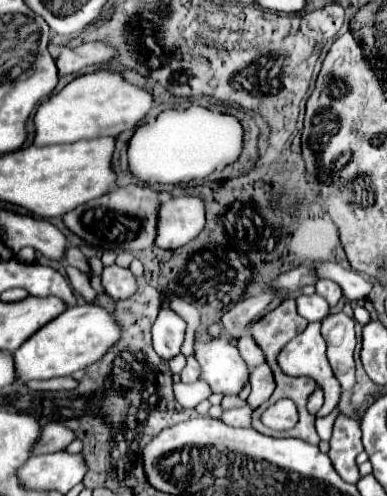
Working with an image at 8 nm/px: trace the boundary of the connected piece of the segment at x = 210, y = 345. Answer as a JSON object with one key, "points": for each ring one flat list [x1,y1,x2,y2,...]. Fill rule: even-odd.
{"points":[[206,329,194,333,194,357,202,367,202,379,214,393,234,395,248,381,248,367,236,345,224,337,212,337]]}

